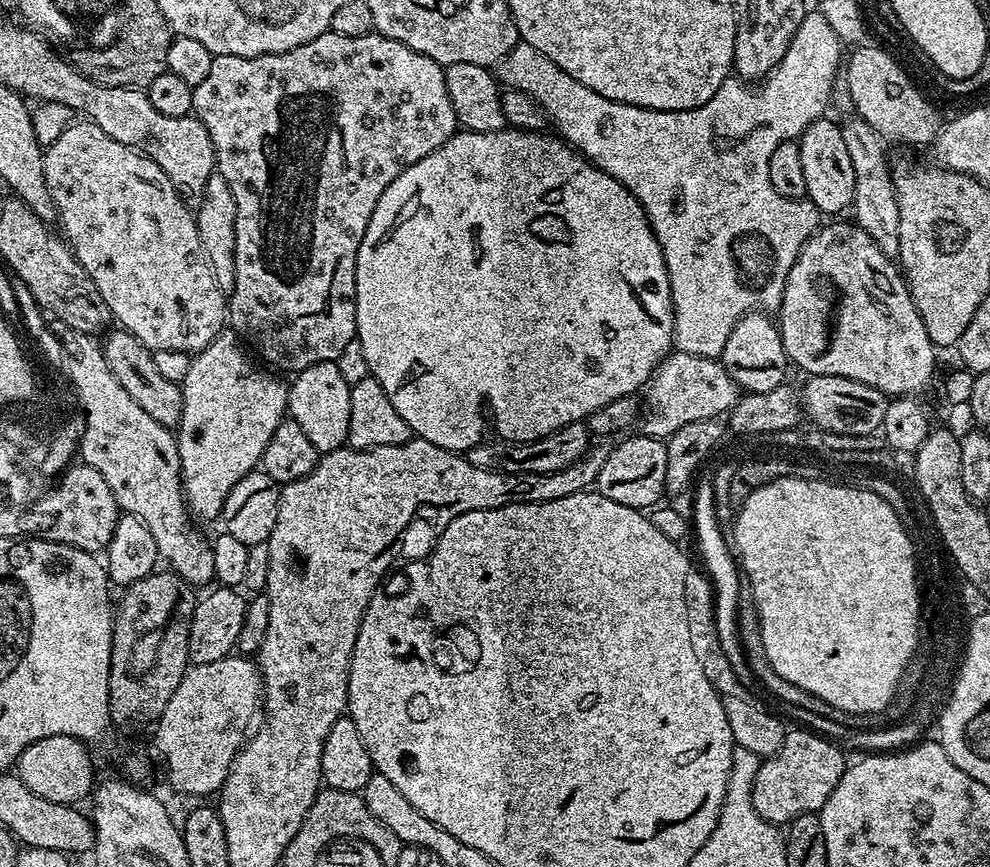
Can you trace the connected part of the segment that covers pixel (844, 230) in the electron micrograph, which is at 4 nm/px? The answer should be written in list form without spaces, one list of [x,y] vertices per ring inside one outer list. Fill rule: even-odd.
[[[828,222],[817,228],[816,233],[802,246],[794,266],[788,271],[788,277],[784,283],[784,292],[780,295],[778,327],[789,361],[795,367],[797,364],[804,371],[804,374],[808,376],[854,378],[854,382],[866,382],[866,386],[874,386],[879,392],[884,393],[889,398],[915,397],[917,394],[922,393],[920,391],[931,382],[932,375],[936,372],[938,349],[936,345],[930,342],[930,338],[926,334],[926,326],[914,306],[911,294],[908,293],[908,282],[904,279],[901,269],[893,261],[889,260],[886,254],[882,254],[882,250],[878,250],[874,238],[870,238],[870,234],[866,234],[866,230],[862,230],[855,222],[848,222],[848,224],[832,223],[836,222]]]

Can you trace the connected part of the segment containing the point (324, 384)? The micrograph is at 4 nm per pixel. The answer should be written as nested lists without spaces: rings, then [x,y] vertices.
[[[334,360],[318,362],[314,366],[306,366],[306,370],[295,373],[288,389],[287,415],[306,433],[306,438],[314,442],[314,446],[322,454],[332,452],[335,448],[343,448],[348,443],[350,430],[350,390],[352,385],[342,378],[342,370]]]

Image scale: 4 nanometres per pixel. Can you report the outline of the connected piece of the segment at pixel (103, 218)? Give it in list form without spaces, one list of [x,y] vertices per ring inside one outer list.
[[[74,122],[60,135],[44,153],[44,173],[46,174],[46,186],[56,203],[58,224],[64,227],[63,239],[76,256],[76,261],[83,266],[86,274],[94,282],[98,294],[106,302],[106,306],[112,311],[112,319],[123,331],[129,332],[134,338],[138,338],[140,344],[145,344],[153,352],[158,350],[178,350],[195,354],[200,352],[219,332],[226,328],[226,293],[220,289],[218,282],[214,282],[214,274],[210,262],[204,253],[204,247],[198,234],[196,217],[193,209],[187,208],[185,197],[177,192],[176,187],[158,170],[158,166],[150,158],[146,158],[141,152],[136,152],[130,146],[122,146],[122,142],[114,142],[101,130],[97,124],[91,122]]]

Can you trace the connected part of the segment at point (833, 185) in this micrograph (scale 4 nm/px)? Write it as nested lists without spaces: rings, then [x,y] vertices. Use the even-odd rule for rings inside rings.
[[[821,118],[815,120],[798,137],[802,154],[802,170],[806,177],[807,199],[825,217],[832,218],[835,212],[851,209],[854,198],[854,165],[850,162],[850,149],[840,133],[837,121]]]

